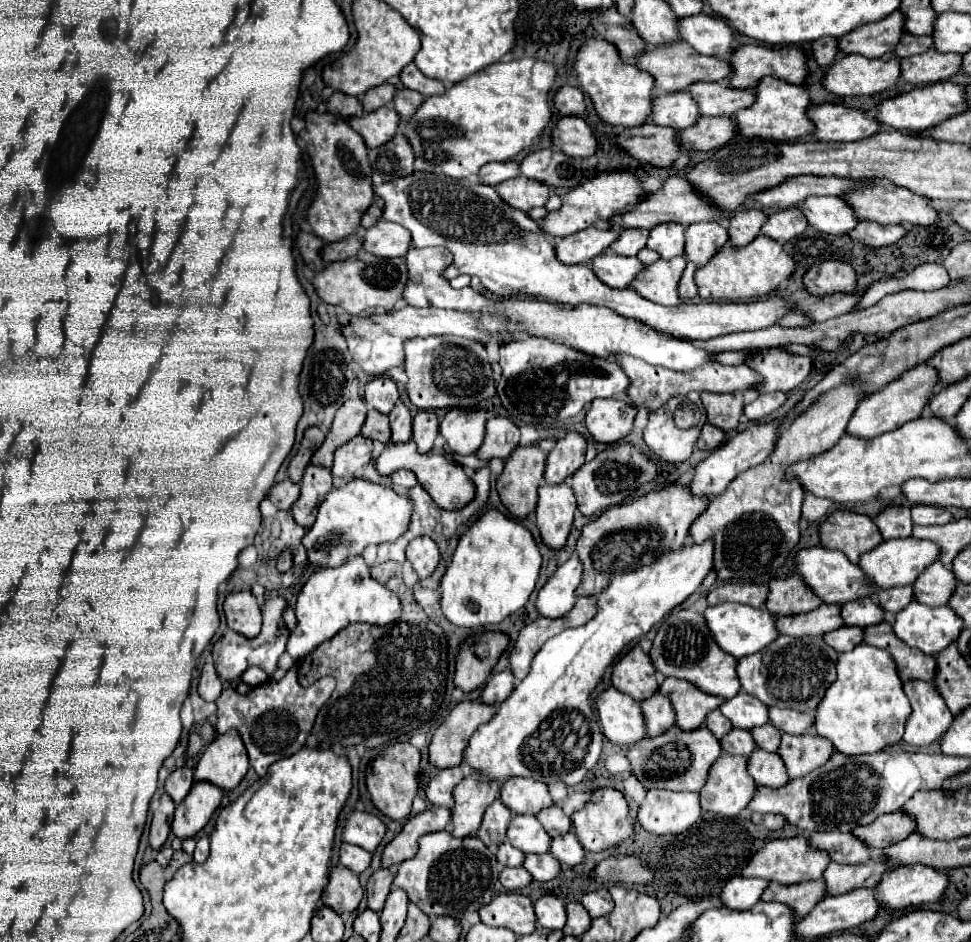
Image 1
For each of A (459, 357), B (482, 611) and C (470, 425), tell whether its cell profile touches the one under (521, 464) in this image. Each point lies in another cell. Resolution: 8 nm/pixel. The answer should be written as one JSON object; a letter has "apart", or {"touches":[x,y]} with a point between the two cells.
{"A":"apart","B":{"touches":[515,519]},"C":"apart"}

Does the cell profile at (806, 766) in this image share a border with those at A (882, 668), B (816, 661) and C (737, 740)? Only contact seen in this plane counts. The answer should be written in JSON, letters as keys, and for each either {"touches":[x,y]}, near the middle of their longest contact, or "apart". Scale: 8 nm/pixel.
{"A":{"touches":[825,738]},"B":"apart","C":"apart"}

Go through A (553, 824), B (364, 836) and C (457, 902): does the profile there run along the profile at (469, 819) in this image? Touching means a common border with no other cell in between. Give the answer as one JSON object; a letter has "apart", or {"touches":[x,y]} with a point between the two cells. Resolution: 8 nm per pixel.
{"A":"apart","B":"apart","C":{"touches":[460,837]}}

